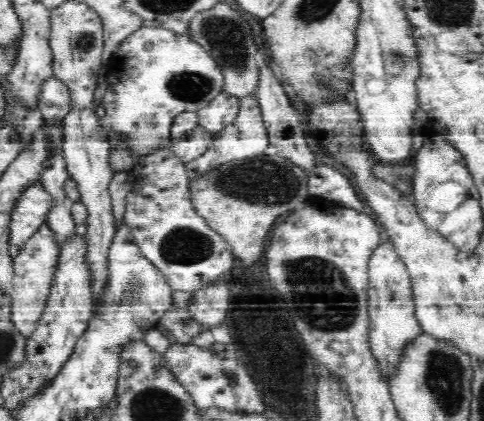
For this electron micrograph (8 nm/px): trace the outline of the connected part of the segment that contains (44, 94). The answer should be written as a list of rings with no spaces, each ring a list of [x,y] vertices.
[[[51,78],[42,87],[39,106],[37,108],[46,122],[60,122],[70,114],[73,109],[72,95],[68,86],[62,81]]]

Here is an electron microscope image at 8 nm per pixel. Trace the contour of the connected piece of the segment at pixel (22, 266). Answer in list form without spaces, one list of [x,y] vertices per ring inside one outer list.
[[[44,224],[40,230],[30,237],[22,247],[20,253],[13,258],[13,293],[11,294],[11,322],[14,324],[18,333],[23,339],[28,339],[35,331],[41,314],[48,306],[48,298],[52,290],[52,282],[54,276],[58,272],[60,266],[61,250],[52,231],[48,229],[48,225]]]

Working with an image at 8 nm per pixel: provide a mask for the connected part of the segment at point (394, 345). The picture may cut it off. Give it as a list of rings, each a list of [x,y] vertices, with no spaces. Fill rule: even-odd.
[[[383,243],[374,250],[369,262],[369,274],[371,330],[368,342],[372,355],[376,359],[376,365],[380,369],[380,377],[390,386],[401,367],[405,352],[418,337],[424,334],[424,329],[416,319],[410,274],[393,243]]]

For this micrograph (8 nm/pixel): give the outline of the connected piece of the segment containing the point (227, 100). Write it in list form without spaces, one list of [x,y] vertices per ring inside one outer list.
[[[222,91],[216,98],[210,100],[204,108],[196,111],[199,126],[208,132],[217,134],[231,122],[234,122],[240,107],[238,97]]]

